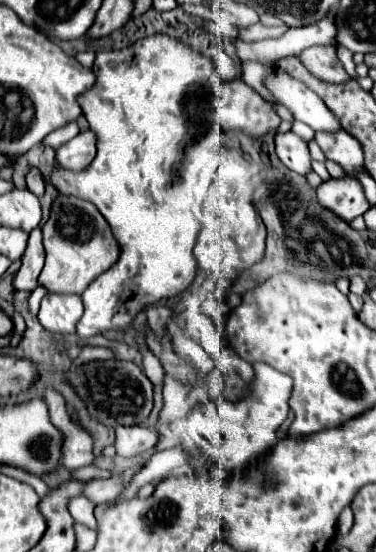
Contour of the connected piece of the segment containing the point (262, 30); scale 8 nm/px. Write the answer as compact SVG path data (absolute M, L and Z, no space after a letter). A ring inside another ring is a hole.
M256 23L256 25L248 27L248 29L242 29L240 31L240 39L260 41L260 39L266 39L266 37L280 37L286 29L288 29L288 25L282 25L282 27L264 27L262 23Z

